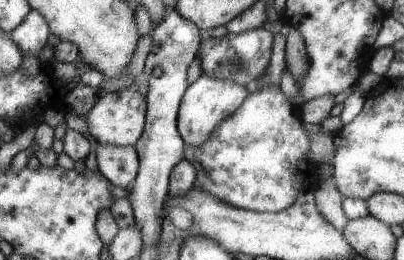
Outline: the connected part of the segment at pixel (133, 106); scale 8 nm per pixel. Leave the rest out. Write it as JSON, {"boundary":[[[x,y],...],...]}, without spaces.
{"boundary":[[[133,87],[100,97],[86,113],[86,125],[94,140],[114,146],[134,146],[142,136],[145,121],[145,97]]]}

